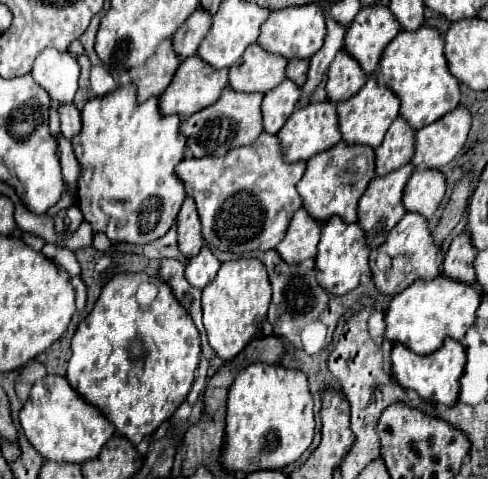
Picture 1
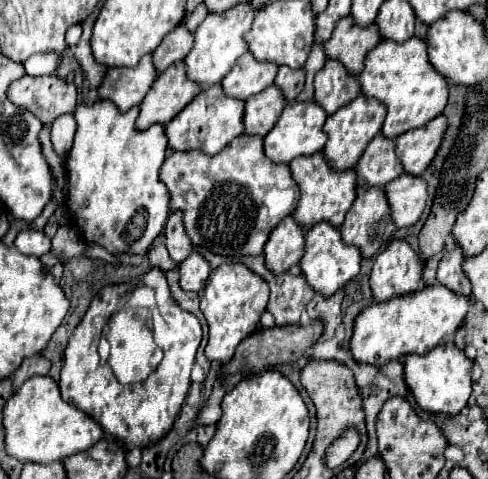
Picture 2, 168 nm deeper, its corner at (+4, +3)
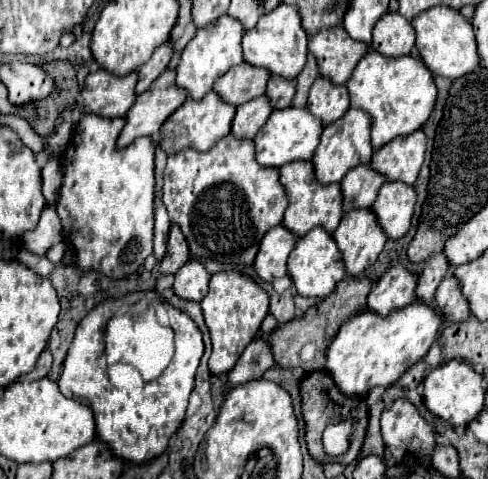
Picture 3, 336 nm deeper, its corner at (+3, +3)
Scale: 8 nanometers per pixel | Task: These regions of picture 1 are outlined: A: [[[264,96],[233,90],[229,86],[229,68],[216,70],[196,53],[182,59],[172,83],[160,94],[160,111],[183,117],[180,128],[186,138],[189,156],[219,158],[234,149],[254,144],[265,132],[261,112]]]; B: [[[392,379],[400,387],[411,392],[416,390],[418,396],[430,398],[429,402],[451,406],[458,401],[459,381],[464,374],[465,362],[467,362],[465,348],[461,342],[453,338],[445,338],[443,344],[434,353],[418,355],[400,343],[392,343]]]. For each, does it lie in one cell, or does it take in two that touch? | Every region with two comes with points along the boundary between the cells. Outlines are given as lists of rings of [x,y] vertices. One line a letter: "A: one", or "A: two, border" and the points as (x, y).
A: two, border (228, 84), (213, 103), (183, 119)
B: one

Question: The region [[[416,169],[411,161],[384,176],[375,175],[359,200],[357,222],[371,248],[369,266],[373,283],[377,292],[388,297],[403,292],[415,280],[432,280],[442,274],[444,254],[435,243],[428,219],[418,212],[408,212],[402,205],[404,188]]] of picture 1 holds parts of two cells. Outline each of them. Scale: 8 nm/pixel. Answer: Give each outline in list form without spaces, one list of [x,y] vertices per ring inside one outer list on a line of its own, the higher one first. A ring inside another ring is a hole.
[[[412,161],[407,162],[407,164],[388,172],[384,176],[375,175],[372,181],[368,183],[365,194],[359,200],[357,222],[364,230],[366,243],[371,249],[375,249],[384,243],[389,230],[392,230],[393,226],[396,226],[396,223],[406,214],[407,210],[402,205],[402,196],[408,180],[416,169],[417,166],[414,166]]]
[[[408,212],[389,230],[384,243],[371,249],[369,266],[377,292],[394,297],[415,280],[432,280],[442,274],[444,254],[435,243],[428,219],[418,212]]]

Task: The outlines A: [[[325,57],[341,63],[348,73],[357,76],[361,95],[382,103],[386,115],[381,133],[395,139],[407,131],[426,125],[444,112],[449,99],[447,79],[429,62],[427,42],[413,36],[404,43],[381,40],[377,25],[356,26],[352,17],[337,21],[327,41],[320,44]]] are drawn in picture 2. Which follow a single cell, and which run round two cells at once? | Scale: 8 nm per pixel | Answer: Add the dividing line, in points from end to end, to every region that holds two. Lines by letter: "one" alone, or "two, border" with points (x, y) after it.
A: two, border (381, 40), (365, 55), (362, 70), (357, 76)

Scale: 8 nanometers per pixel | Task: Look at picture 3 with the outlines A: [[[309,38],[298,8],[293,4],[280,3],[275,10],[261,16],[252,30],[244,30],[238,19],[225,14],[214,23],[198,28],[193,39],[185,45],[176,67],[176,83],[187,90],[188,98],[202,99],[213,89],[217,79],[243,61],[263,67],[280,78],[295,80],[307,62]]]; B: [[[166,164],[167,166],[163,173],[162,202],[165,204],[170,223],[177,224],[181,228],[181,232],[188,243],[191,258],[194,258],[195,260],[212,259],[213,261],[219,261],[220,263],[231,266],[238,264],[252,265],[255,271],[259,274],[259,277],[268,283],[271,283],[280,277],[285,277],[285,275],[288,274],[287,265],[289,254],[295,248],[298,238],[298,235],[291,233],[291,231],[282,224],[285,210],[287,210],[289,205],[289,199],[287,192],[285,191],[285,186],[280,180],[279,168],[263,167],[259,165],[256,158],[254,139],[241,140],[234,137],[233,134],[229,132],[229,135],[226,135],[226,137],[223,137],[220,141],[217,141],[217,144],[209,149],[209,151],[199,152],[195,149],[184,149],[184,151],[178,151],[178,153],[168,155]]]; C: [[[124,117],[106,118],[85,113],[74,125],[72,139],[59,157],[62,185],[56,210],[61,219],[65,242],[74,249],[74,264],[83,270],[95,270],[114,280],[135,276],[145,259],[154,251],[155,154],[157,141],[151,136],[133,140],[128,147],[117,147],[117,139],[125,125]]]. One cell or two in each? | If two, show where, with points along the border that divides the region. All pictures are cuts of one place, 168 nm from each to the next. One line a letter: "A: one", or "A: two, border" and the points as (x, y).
A: two, border (244, 30), (241, 37), (241, 51), (244, 60)
B: two, border (281, 224), (273, 226), (263, 236), (252, 264)
C: one

